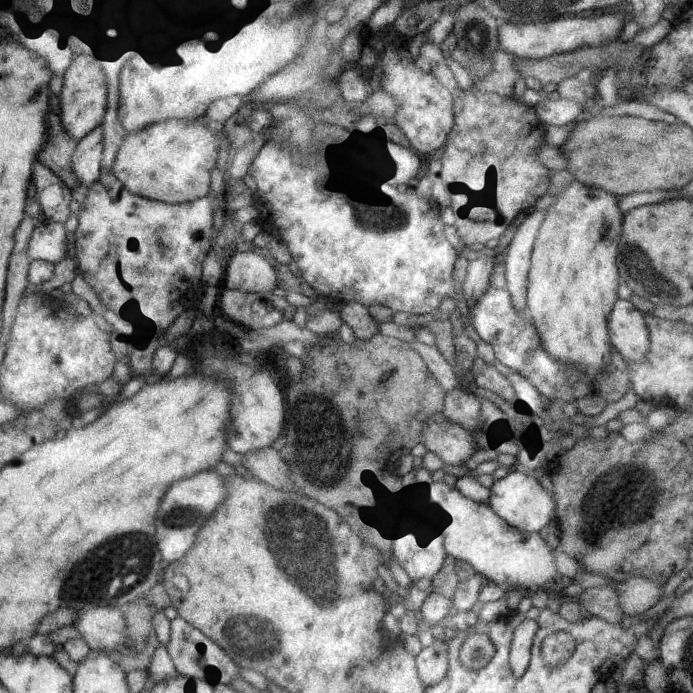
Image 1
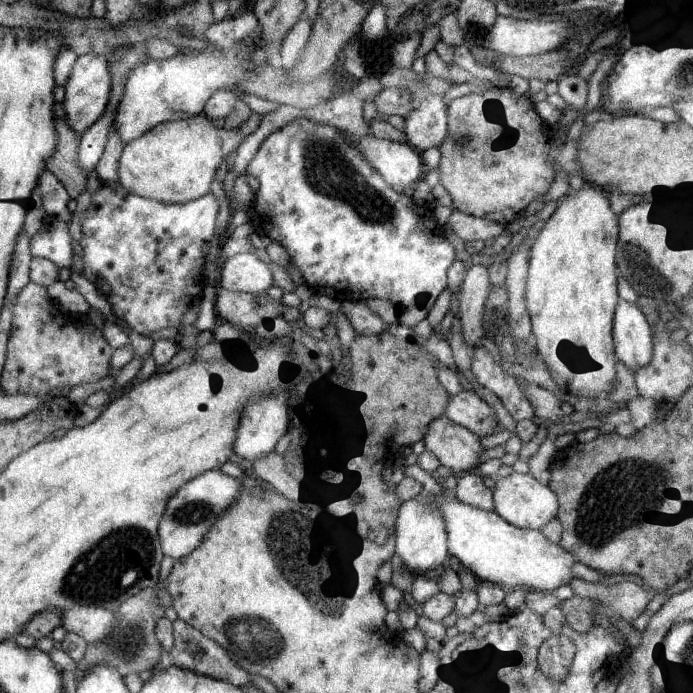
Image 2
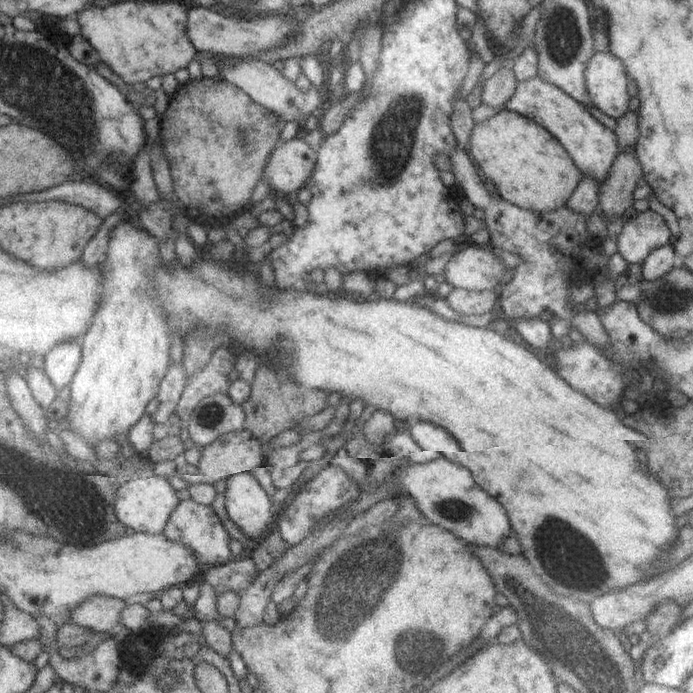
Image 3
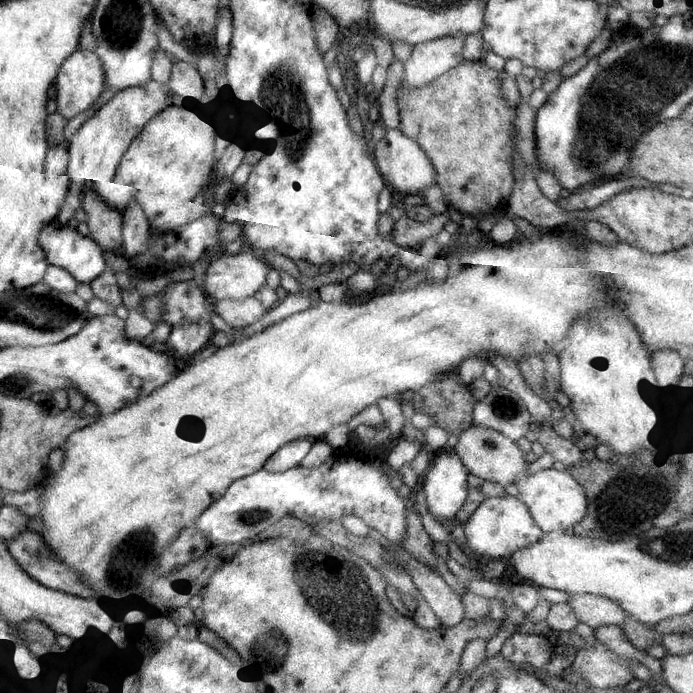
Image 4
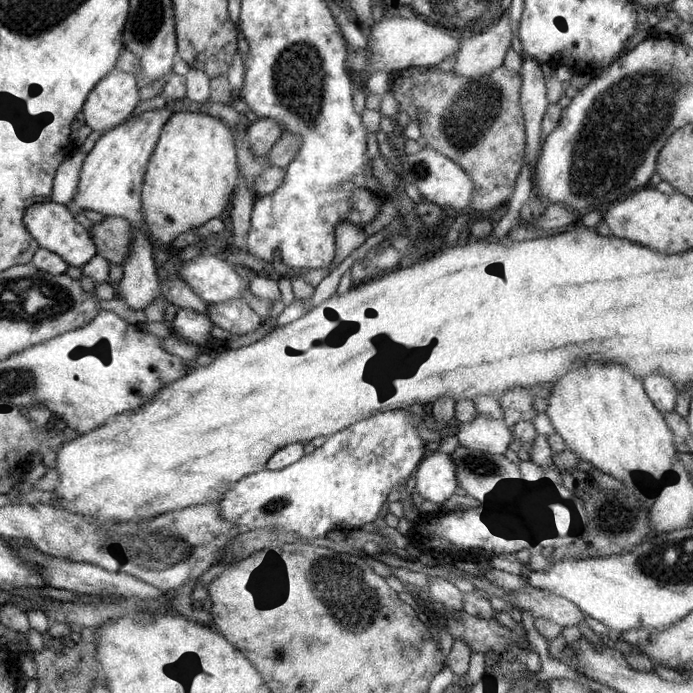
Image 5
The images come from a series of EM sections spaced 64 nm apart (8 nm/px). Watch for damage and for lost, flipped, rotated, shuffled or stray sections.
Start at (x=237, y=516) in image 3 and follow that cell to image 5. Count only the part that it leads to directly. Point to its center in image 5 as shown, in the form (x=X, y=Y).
(x=436, y=479)

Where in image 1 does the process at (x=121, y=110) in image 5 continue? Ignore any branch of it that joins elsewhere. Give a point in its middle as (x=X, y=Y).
(x=83, y=104)

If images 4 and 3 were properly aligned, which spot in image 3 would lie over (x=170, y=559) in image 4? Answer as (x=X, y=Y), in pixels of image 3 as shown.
(x=526, y=554)

